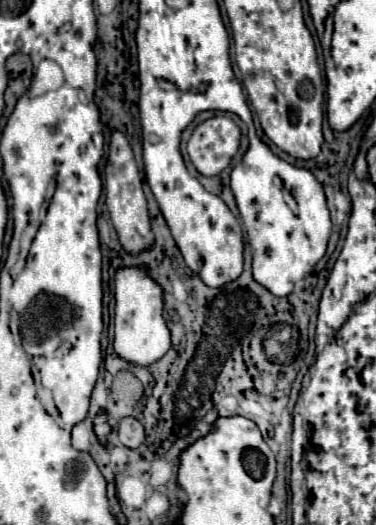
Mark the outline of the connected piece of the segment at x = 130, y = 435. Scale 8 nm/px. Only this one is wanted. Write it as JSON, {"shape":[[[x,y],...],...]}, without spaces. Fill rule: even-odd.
{"shape":[[[124,417],[118,423],[118,437],[126,447],[136,449],[136,447],[140,447],[144,443],[146,433],[144,433],[144,427],[142,427],[140,421],[136,421],[134,417]]]}

